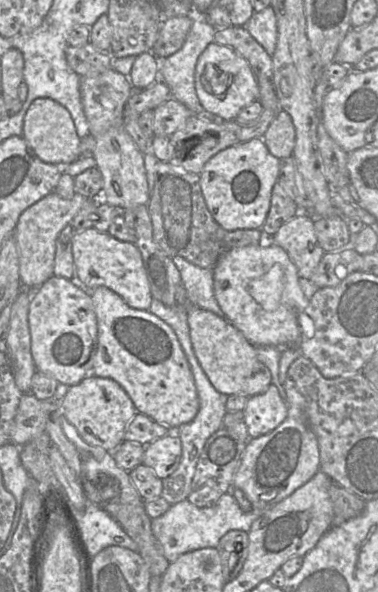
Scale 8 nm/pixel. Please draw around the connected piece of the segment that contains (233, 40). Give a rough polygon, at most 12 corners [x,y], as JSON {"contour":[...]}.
{"contour":[[244,26],[217,29],[214,41],[245,58],[258,82],[272,80],[272,56]]}

